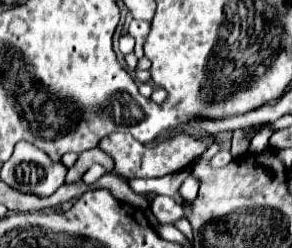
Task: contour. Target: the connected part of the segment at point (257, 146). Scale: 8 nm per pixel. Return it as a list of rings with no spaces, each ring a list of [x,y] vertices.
[[[264,129],[262,133],[258,133],[252,141],[250,141],[250,147],[248,147],[248,153],[260,153],[266,145],[268,145],[268,137],[272,135],[272,129]]]

